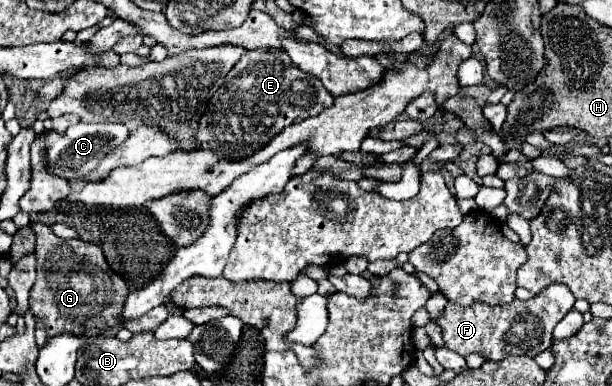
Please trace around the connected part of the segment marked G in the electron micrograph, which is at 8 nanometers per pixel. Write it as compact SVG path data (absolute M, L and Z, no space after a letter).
M38 240L36 248L36 282L30 290L30 310L34 318L44 322L46 338L58 332L82 334L90 328L102 328L102 332L112 332L118 326L118 312L128 296L126 282L110 270L104 262L100 246L78 240L60 240L58 246L48 246L48 242Z

